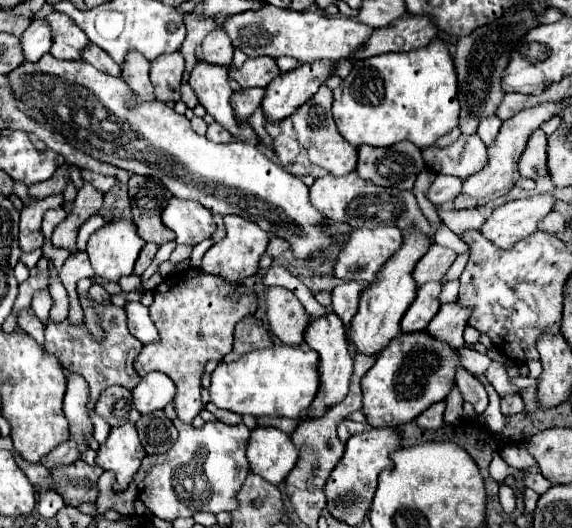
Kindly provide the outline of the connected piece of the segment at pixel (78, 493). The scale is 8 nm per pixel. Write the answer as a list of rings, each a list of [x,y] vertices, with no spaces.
[[[74,461],[74,465],[58,465],[48,469],[52,475],[52,485],[54,491],[64,499],[66,505],[78,507],[82,503],[96,503],[98,497],[98,475],[102,473],[102,469],[98,465],[88,465],[86,461]]]

